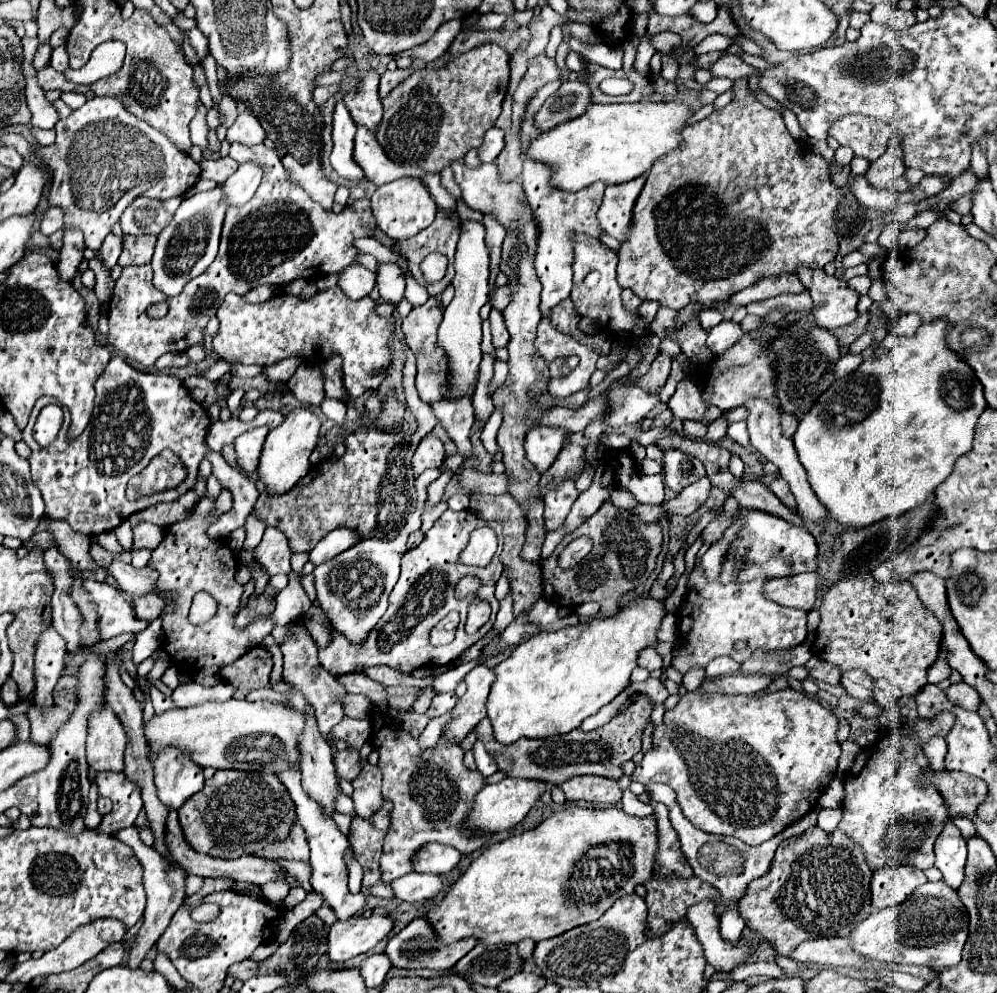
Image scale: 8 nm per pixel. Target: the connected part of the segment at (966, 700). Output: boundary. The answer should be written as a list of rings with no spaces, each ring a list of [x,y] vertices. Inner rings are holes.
[[[955,683],[955,685],[949,685],[945,689],[945,695],[947,699],[957,705],[957,707],[963,707],[963,709],[971,709],[971,711],[977,711],[979,705],[981,705],[981,699],[977,695],[975,689],[971,689],[967,683]]]

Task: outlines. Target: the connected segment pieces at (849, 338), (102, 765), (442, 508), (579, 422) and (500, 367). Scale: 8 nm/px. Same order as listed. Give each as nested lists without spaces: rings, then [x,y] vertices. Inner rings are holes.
[[[865,311],[865,313],[861,313],[857,317],[857,321],[853,321],[853,325],[847,325],[847,327],[841,327],[841,329],[833,329],[833,333],[837,335],[839,347],[849,347],[855,339],[859,339],[867,331],[869,319],[871,319],[871,315]]]
[[[103,705],[89,717],[87,763],[93,771],[123,771],[125,729],[117,715]]]
[[[441,501],[435,506],[431,506],[428,502],[425,502],[424,509],[421,515],[422,525],[420,530],[423,533],[427,532],[433,527],[435,521],[447,510],[447,501]]]
[[[603,391],[601,395],[587,401],[579,409],[565,409],[565,407],[547,409],[545,417],[541,417],[537,425],[557,425],[571,433],[577,433],[577,431],[583,431],[597,417],[597,411],[603,411],[605,407],[607,407],[607,393]]]
[[[495,361],[493,365],[493,379],[489,381],[489,395],[493,395],[507,379],[507,363],[503,361]]]

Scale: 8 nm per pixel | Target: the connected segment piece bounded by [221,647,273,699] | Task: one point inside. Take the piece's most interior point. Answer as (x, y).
(251, 671)

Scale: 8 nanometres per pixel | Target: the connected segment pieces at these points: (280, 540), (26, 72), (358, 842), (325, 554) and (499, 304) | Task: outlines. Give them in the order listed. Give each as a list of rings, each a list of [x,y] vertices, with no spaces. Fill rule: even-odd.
[[[273,527],[265,529],[263,541],[253,551],[255,561],[263,565],[269,571],[269,575],[277,575],[277,573],[289,575],[291,573],[289,555],[291,555],[291,549],[289,549],[287,537]]]
[[[23,37],[23,49],[25,51],[23,51],[21,71],[23,71],[23,77],[25,77],[25,97],[27,97],[27,105],[33,113],[31,125],[41,127],[41,129],[51,129],[59,121],[59,115],[53,109],[53,105],[45,99],[45,93],[37,83],[37,75],[35,75],[37,71],[33,67],[33,55],[37,51],[37,45],[39,45],[37,39]]]
[[[389,801],[383,803],[383,807],[373,813],[373,817],[363,819],[363,817],[353,817],[351,829],[349,829],[349,843],[351,849],[355,851],[357,861],[363,867],[363,883],[361,883],[361,893],[363,895],[377,895],[377,897],[393,897],[393,891],[389,885],[385,885],[379,875],[379,857],[383,849],[383,839],[389,831]]]
[[[339,527],[335,531],[331,531],[327,537],[323,537],[317,547],[309,553],[311,561],[315,565],[321,565],[325,561],[329,561],[331,557],[343,553],[345,549],[349,549],[353,543],[357,543],[361,537],[357,537],[357,533],[353,533],[353,529],[349,527]]]
[[[497,287],[495,293],[489,299],[491,299],[491,303],[493,303],[495,309],[503,311],[509,305],[509,287]]]

